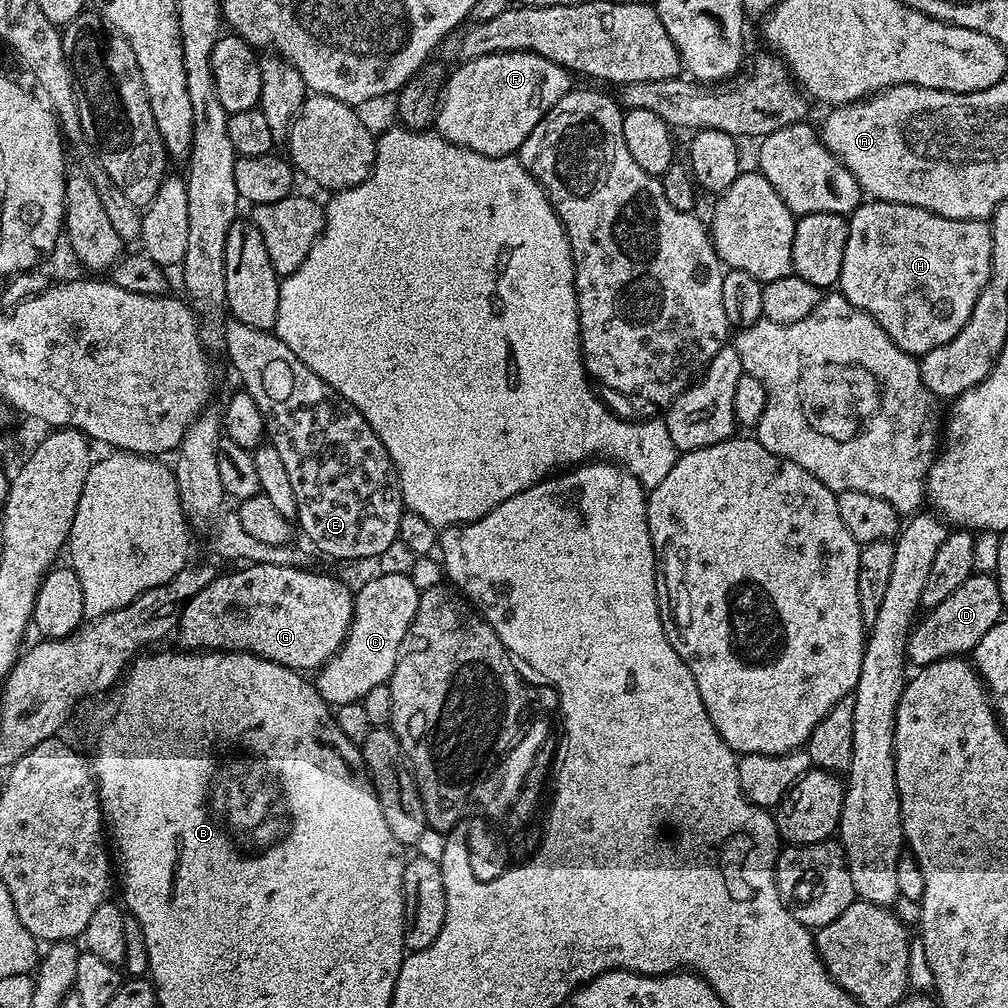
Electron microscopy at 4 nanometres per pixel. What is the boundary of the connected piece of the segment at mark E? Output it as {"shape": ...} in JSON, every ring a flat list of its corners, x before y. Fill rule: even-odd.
{"shape":[[228,318,222,324,223,340,224,348,228,351,228,360,236,367,236,372,240,375,241,382,244,383,241,384,243,391,248,392,250,398,254,398,254,402,258,402,258,410,262,410,267,439,274,446,274,450,278,450,282,463,286,465,286,474,290,478,290,490,294,490,294,498,296,499,295,519,300,520,300,528,304,531,305,538,309,540,307,543,313,549,316,547,322,555,333,556,336,560,368,560,371,556,382,555,392,543,395,545,400,535,402,514,406,511,404,495,400,489,400,475,395,470,394,462,391,461,386,446,382,446,378,434,374,434,370,422,366,422,366,418,362,418,362,414,357,408,344,403,328,383,322,378,318,378,318,374,311,372,306,366,306,362,302,362,298,358,298,354,294,354,294,350,290,350,290,346,286,346,286,342,282,342,276,337,275,331,251,328,242,322]]}

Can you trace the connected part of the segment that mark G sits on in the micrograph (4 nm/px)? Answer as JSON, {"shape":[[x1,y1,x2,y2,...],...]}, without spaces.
{"shape":[[253,564,240,566,237,572,228,572,217,575,216,579,211,580,206,587,198,590,198,594,194,594,194,598,190,598,190,602,182,610,182,618,180,619,180,627,176,629,175,639,180,639,179,647,184,650,207,650,209,652,249,652,255,656,266,658,270,662,278,662,287,668,295,668,297,670,305,670,304,668,312,668,311,670,319,670,324,667,324,663,340,651,340,647,344,644,344,639,348,636,348,629,352,626,352,601,354,599,353,589,347,588,340,580,335,580,332,576,323,576,320,572,304,572,303,567,297,566,287,568,286,566,278,566,277,564]]}

